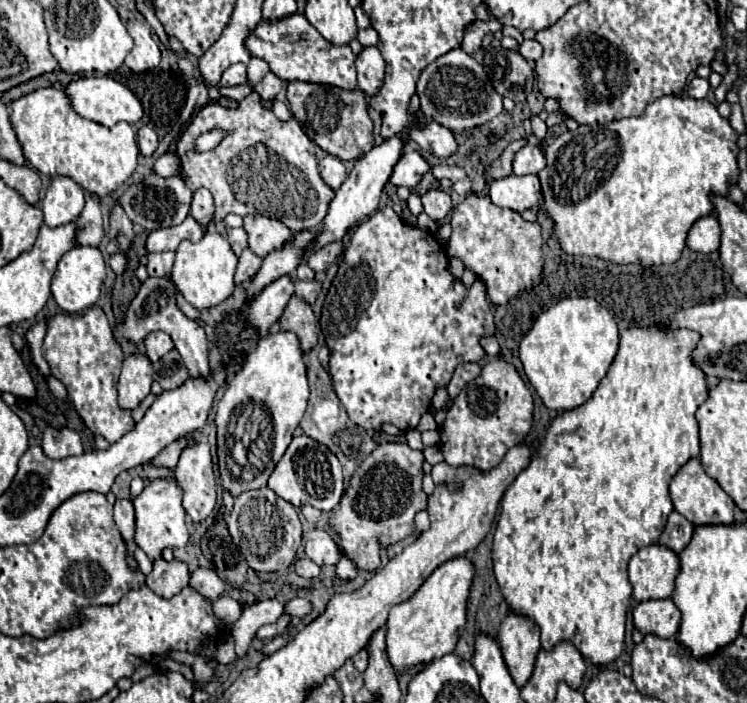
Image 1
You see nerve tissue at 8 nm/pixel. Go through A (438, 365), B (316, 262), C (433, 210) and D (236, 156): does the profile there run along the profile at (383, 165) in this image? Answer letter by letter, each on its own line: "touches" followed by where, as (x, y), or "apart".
A: touches (369, 215)
B: touches (324, 245)
C: apart
D: touches (327, 210)

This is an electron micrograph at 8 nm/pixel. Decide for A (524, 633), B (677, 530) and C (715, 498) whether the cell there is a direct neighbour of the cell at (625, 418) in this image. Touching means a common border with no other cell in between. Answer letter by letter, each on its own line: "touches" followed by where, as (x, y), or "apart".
A: touches (534, 622)
B: touches (664, 525)
C: touches (672, 479)

